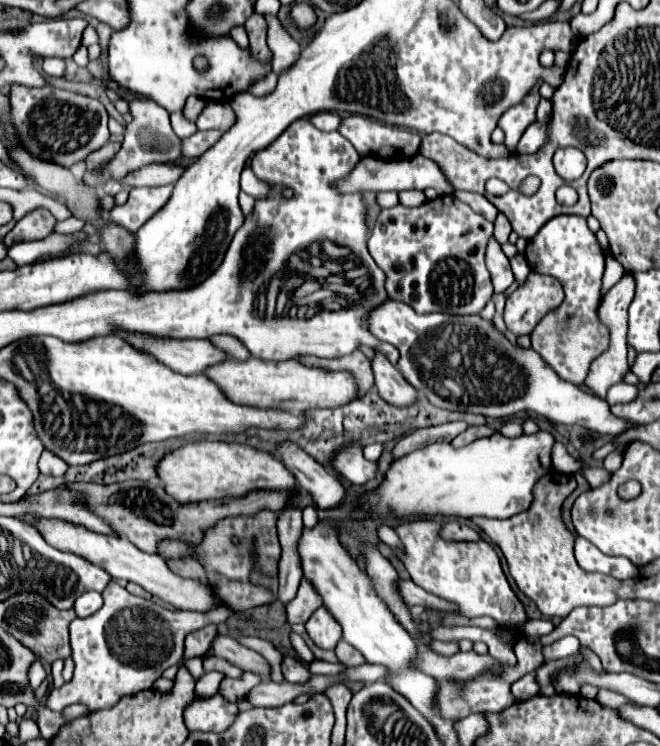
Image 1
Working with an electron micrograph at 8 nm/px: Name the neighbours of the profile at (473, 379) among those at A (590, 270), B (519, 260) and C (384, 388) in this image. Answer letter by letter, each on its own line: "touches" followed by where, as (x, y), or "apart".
A: touches (551, 367)
B: apart
C: touches (407, 380)

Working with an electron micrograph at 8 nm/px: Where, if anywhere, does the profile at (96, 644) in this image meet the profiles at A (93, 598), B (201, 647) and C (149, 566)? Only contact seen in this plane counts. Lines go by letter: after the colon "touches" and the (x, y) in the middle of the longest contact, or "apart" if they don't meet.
A: touches (96, 611)
B: touches (194, 631)
C: touches (187, 610)

